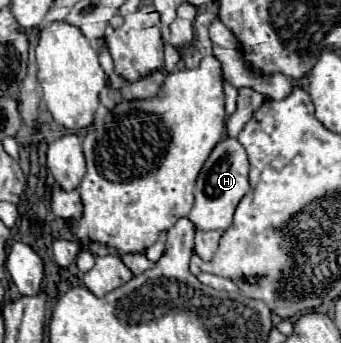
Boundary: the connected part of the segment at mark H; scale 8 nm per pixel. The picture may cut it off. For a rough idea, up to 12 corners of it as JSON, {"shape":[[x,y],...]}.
{"shape":[[231,137],[197,177],[195,229],[225,231],[249,191],[249,161]]}

